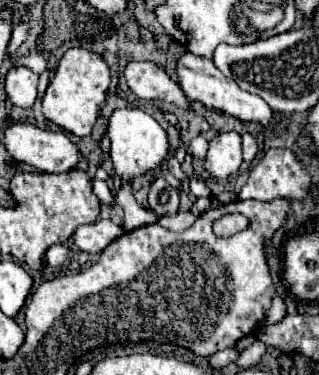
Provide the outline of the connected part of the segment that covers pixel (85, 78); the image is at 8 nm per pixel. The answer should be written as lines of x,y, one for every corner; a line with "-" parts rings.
69,48
65,56
61,58
55,70
55,76
51,78
45,90
43,106
41,106
43,116
79,138
89,136
97,120
99,108
105,102
109,80
111,80
109,68
101,56
97,56
95,52
83,50
83,48

